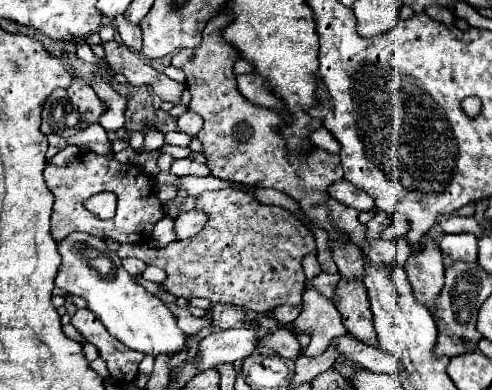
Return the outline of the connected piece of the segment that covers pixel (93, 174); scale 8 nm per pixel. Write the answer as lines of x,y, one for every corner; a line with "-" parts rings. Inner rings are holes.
83,151
63,167
47,163
43,177
55,197
51,233
57,241
79,229
99,239
113,239
119,243
147,243
155,223
163,217
163,205
155,195
153,181
133,163
119,163
117,159
107,159
95,151
-
101,191
113,191
117,195
117,213
113,219
99,219
83,205
87,197

